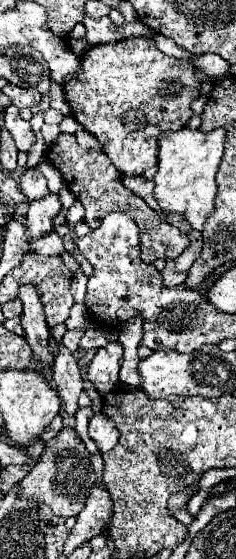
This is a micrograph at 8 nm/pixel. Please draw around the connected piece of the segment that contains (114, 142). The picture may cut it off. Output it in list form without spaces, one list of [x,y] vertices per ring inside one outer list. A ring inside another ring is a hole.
[[[127,38],[119,40],[119,44],[115,42],[89,48],[81,60],[81,74],[69,80],[65,96],[71,104],[75,120],[103,144],[111,164],[123,176],[143,176],[147,168],[157,164],[157,136],[165,130],[181,130],[193,116],[191,102],[199,96],[199,82],[193,74],[193,66],[187,60],[177,60],[163,54],[151,38]],[[129,110],[145,114],[145,126],[129,130],[123,122],[123,116]]]

